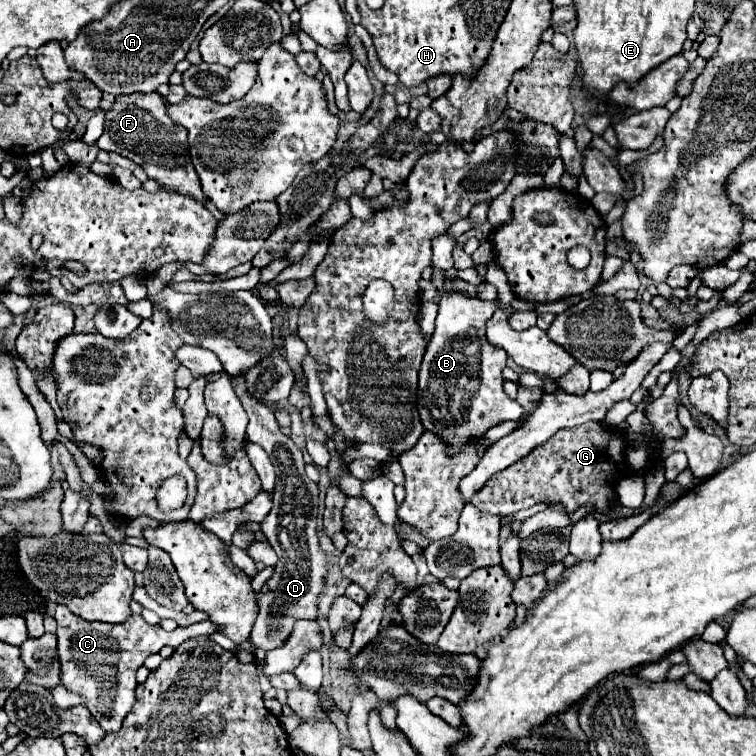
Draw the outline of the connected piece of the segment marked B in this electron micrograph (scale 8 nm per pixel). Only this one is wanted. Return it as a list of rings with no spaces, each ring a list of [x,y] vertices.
[[[459,292],[443,294],[435,332],[431,334],[419,368],[419,416],[425,430],[439,436],[447,454],[459,454],[471,440],[485,434],[503,420],[523,416],[523,406],[503,392],[503,374],[507,352],[493,346],[485,336],[485,324],[493,316],[497,302],[469,298]]]

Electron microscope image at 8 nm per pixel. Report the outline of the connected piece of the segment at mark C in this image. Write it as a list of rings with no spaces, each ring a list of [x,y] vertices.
[[[57,606],[57,656],[61,664],[61,684],[85,700],[85,708],[95,716],[105,732],[117,732],[123,724],[123,718],[131,710],[135,702],[135,672],[145,662],[149,654],[159,652],[163,646],[177,648],[181,642],[201,636],[213,634],[215,628],[203,620],[199,624],[187,628],[175,628],[173,632],[165,632],[159,624],[151,626],[143,620],[143,616],[133,614],[123,624],[103,624],[103,622],[87,622],[75,616],[67,606]]]

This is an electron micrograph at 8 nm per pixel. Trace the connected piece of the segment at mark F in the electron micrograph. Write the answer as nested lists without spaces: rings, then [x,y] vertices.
[[[133,92],[117,96],[113,106],[105,112],[105,126],[97,146],[107,152],[119,152],[121,156],[137,162],[143,166],[149,178],[161,182],[161,186],[167,190],[191,194],[199,202],[205,200],[205,194],[199,186],[199,176],[191,164],[187,130],[169,118],[167,100],[161,94]]]

